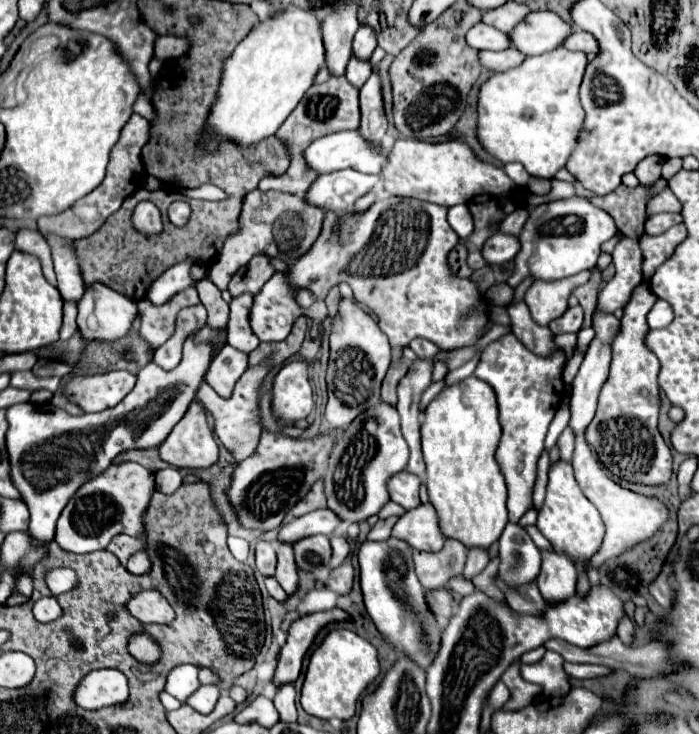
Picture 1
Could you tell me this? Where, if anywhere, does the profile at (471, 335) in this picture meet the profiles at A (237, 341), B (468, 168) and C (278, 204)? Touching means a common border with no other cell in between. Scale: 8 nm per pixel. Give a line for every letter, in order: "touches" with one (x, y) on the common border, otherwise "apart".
A: touches (249, 321)
B: touches (418, 199)
C: touches (314, 242)

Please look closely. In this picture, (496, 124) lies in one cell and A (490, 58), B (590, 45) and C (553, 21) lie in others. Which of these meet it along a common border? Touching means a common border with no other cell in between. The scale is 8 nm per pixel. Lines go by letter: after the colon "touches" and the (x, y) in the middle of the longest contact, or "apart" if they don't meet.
A: touches (510, 68)
B: touches (572, 50)
C: touches (544, 52)

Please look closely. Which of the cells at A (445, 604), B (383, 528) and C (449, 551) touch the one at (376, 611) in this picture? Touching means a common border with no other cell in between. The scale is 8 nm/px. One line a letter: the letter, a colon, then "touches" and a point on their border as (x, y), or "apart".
A: touches (430, 610)
B: touches (377, 540)
C: touches (415, 571)

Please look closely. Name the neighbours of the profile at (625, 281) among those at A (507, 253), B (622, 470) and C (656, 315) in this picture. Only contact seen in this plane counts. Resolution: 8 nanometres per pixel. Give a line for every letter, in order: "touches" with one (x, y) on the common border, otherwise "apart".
A: apart
B: touches (632, 292)
C: apart

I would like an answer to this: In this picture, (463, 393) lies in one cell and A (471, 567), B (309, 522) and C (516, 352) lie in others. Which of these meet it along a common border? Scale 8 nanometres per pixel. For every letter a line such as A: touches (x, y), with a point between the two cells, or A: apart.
A: touches (478, 547)
B: apart
C: touches (498, 442)

